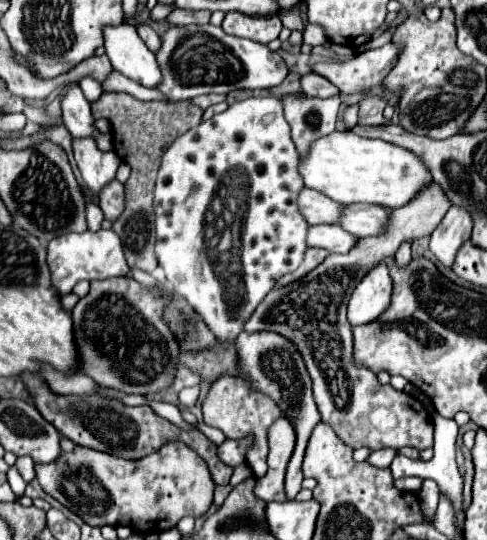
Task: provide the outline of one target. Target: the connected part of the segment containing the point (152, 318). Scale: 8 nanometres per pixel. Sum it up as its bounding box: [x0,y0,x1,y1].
[73,277,179,395]

